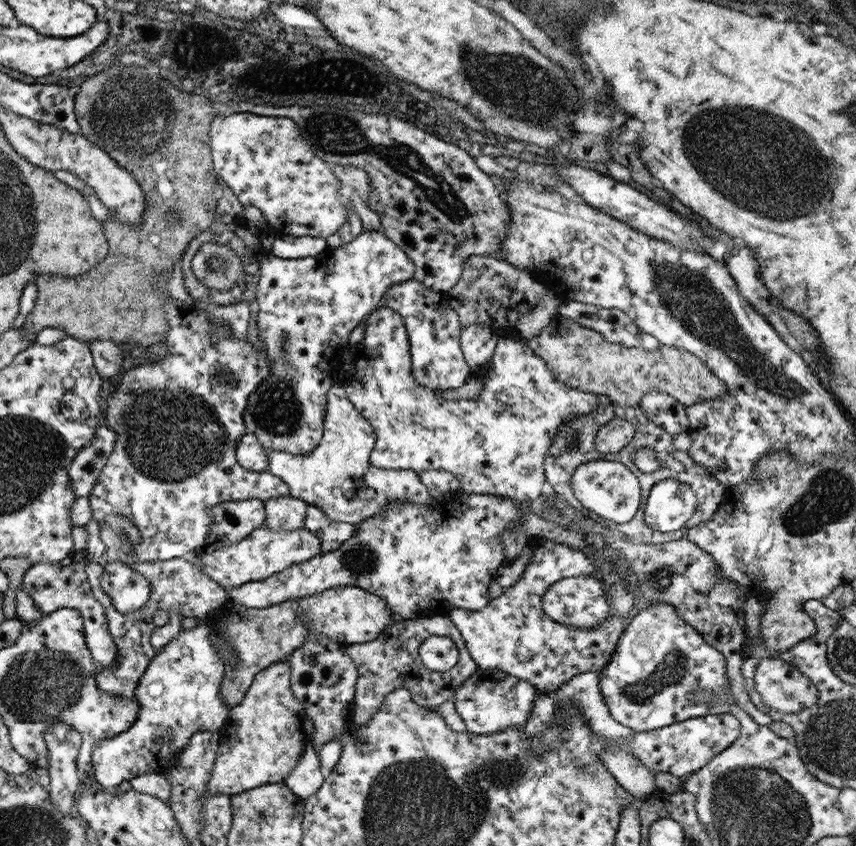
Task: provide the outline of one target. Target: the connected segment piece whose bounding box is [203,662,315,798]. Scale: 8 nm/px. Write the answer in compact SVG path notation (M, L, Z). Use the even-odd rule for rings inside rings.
M289 662L272 664L259 672L240 704L230 708L224 726L217 730L220 748L203 794L227 794L233 798L251 788L282 783L292 774L304 750L313 742L315 724L294 698L291 682Z

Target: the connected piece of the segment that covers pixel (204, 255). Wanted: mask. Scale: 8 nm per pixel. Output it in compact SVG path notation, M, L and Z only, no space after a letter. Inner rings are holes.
M204 242L192 260L194 275L206 285L228 291L244 273L243 261L224 242Z

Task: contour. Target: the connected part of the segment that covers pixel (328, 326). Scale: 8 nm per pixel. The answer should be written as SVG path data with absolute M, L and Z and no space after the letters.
M364 230L352 242L338 248L327 247L319 255L288 259L269 252L260 266L260 280L255 301L258 302L257 328L262 348L271 362L271 375L248 396L243 413L247 431L254 434L267 454L287 452L307 455L319 447L326 431L327 393L339 381L337 368L351 333L362 318L380 308L388 287L413 278L414 263L381 230Z

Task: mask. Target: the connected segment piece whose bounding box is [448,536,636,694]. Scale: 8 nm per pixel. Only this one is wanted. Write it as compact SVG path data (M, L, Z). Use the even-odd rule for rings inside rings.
M536 536L530 538L530 544L532 544L532 558L528 560L524 574L520 576L520 580L516 584L512 584L512 588L508 588L500 596L491 599L480 610L470 612L468 609L456 608L448 613L448 617L463 636L467 650L478 667L507 672L509 675L528 681L528 684L532 684L536 689L551 694L562 684L566 684L566 680L583 672L600 672L608 664L608 660L610 660L612 652L616 651L620 636L625 630L625 618L630 615L630 609L634 606L636 592L628 590L627 581L619 577L616 570L612 570L613 562L605 562L603 567L599 568L595 565L588 550L580 550L580 548L566 543L556 543ZM580 575L596 577L602 583L602 588L606 591L608 603L610 603L610 616L596 628L575 628L568 624L560 624L560 622L552 620L542 608L542 599L546 595L548 587L551 587L557 580Z

